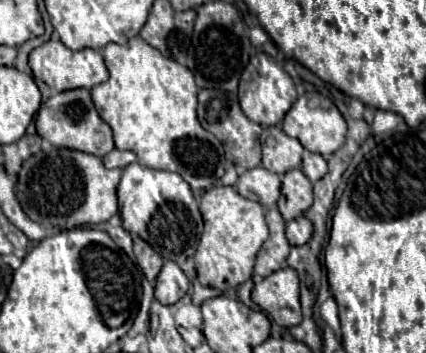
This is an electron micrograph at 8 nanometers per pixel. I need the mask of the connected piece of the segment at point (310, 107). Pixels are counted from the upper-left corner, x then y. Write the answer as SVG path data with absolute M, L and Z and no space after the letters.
M302 95L296 99L294 107L286 113L282 129L286 131L286 135L296 137L302 147L306 147L312 153L320 153L320 155L332 155L336 149L342 147L344 137L346 137L346 121L342 117L342 113L336 109L336 105L324 97L324 95Z

